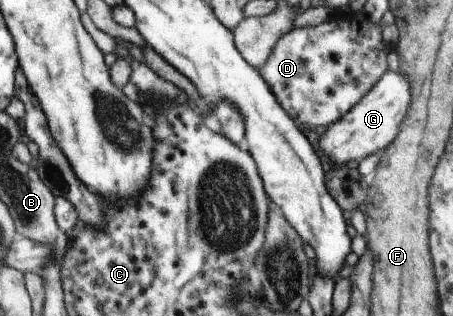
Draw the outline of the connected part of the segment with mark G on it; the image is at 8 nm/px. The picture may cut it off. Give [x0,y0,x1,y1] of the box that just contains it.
[319,70,411,167]

